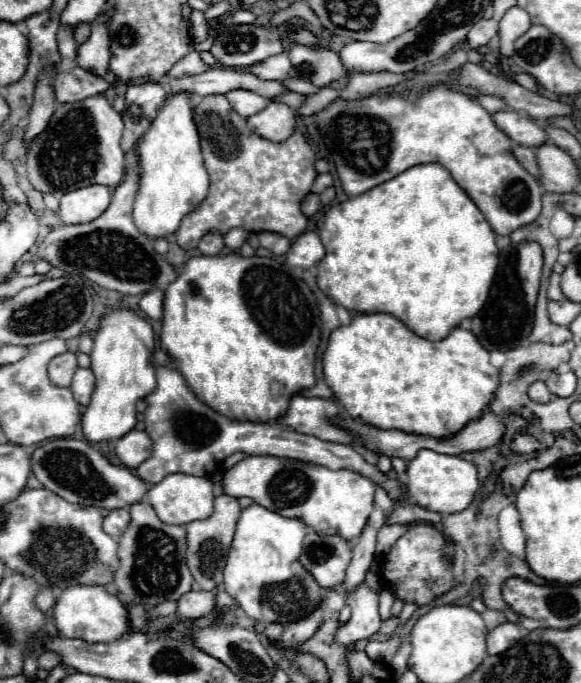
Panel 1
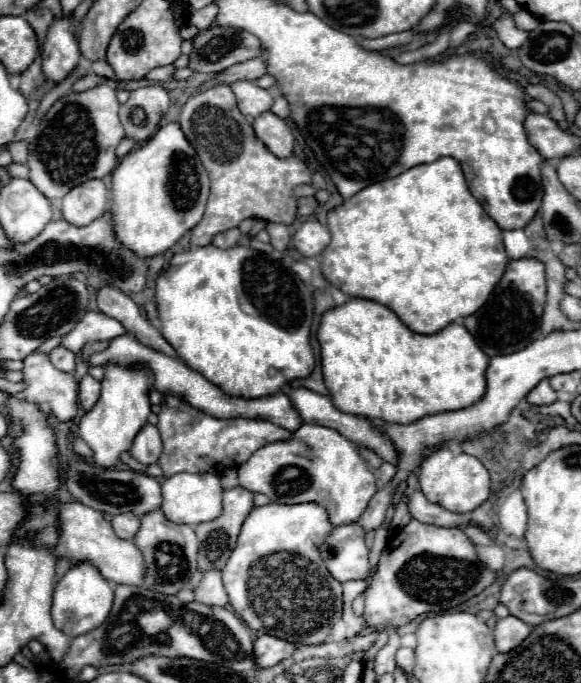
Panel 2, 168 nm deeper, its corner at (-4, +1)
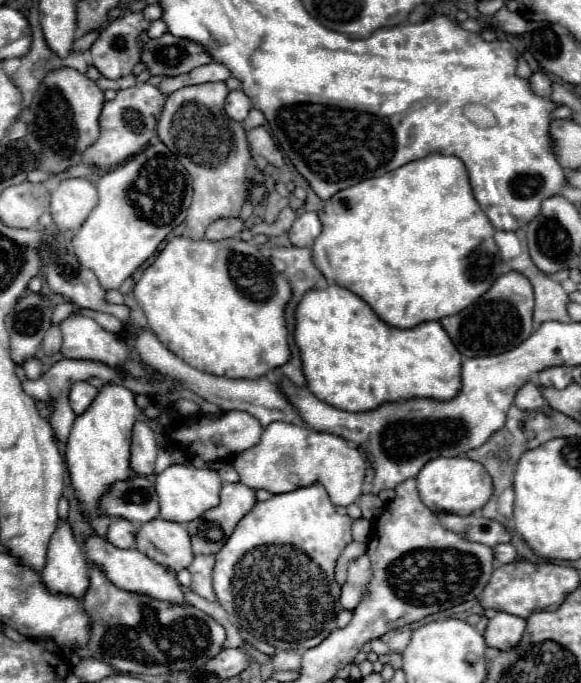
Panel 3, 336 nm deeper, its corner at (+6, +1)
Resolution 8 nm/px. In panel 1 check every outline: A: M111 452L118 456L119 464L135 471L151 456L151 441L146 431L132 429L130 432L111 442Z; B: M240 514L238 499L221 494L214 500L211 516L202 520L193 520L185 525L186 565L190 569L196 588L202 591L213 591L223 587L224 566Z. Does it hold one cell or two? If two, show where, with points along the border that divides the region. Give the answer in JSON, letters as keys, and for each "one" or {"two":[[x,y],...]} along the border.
{"A":"one","B":"one"}

